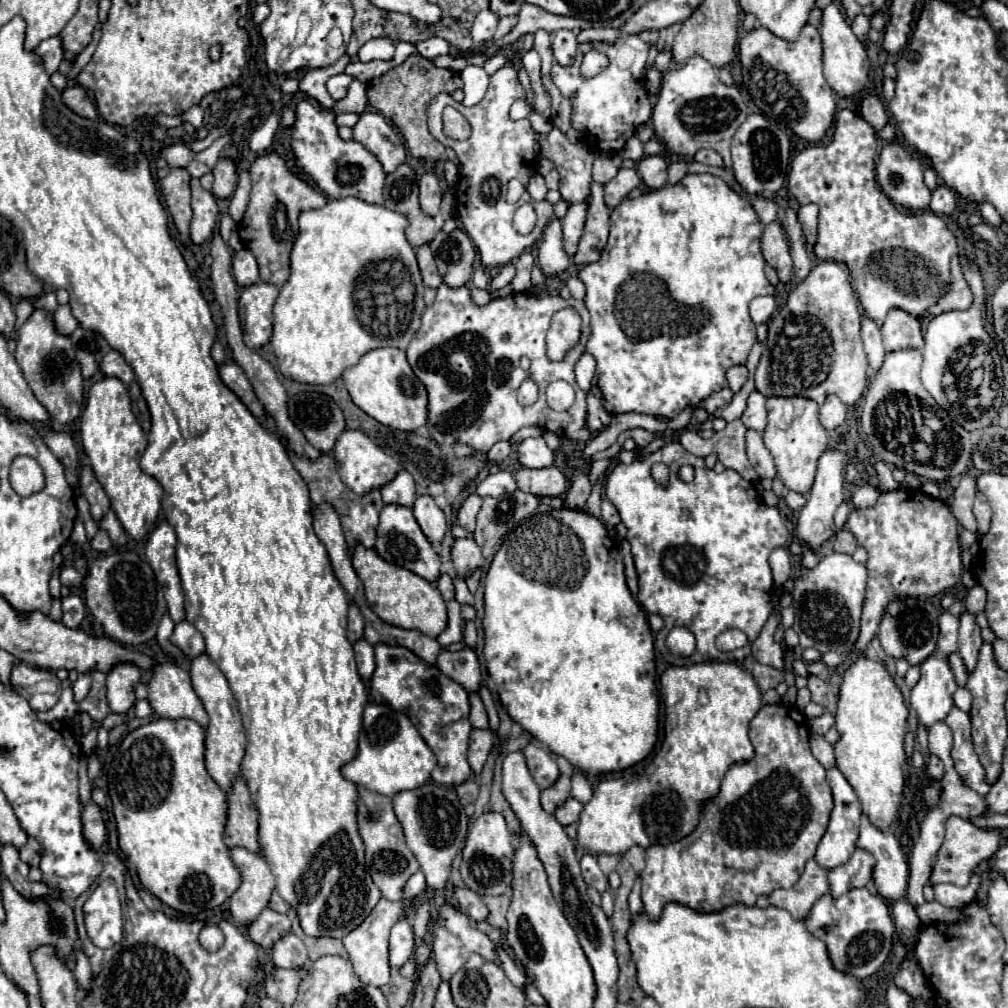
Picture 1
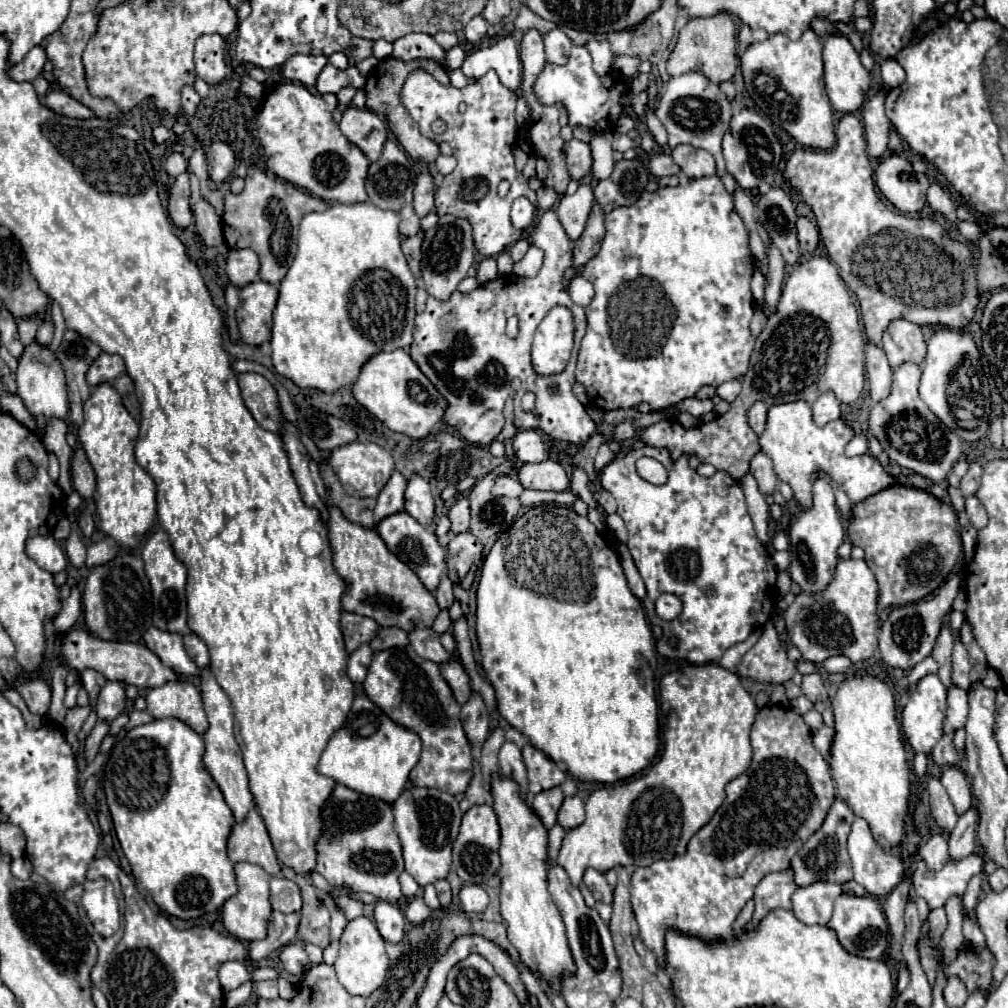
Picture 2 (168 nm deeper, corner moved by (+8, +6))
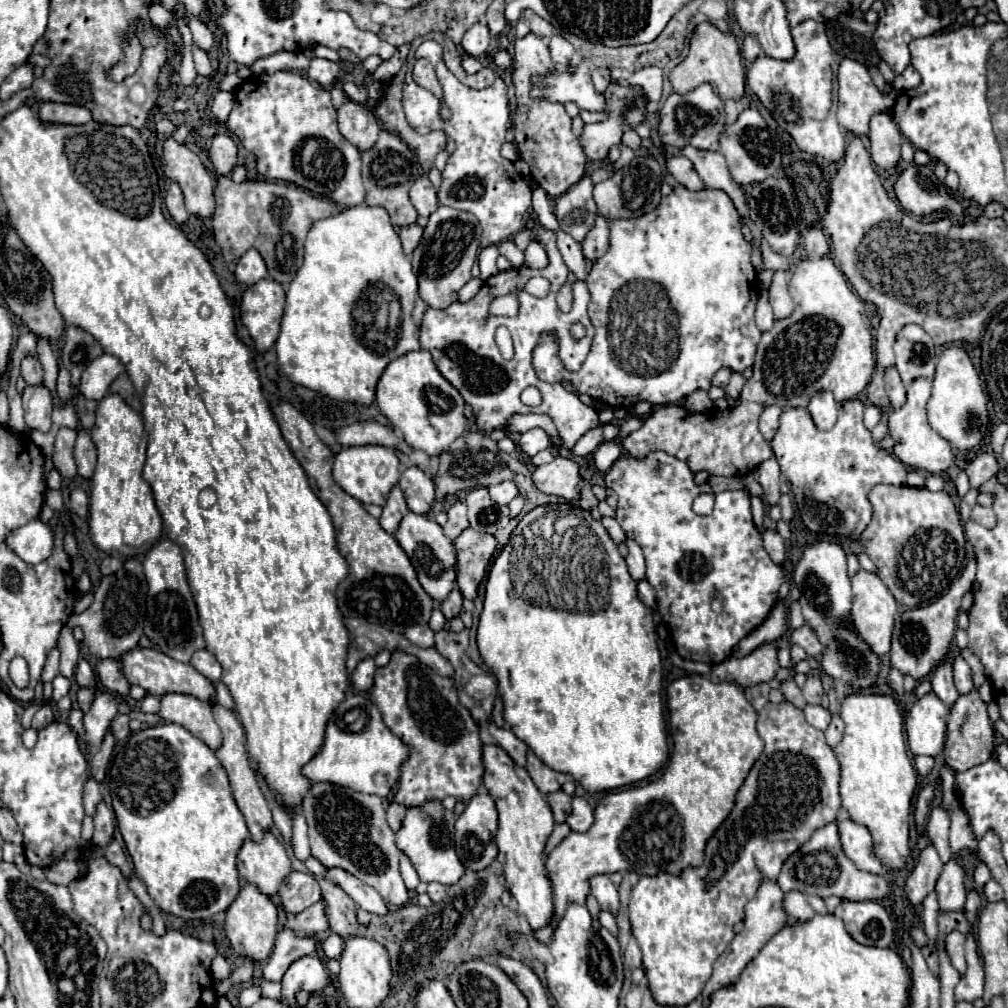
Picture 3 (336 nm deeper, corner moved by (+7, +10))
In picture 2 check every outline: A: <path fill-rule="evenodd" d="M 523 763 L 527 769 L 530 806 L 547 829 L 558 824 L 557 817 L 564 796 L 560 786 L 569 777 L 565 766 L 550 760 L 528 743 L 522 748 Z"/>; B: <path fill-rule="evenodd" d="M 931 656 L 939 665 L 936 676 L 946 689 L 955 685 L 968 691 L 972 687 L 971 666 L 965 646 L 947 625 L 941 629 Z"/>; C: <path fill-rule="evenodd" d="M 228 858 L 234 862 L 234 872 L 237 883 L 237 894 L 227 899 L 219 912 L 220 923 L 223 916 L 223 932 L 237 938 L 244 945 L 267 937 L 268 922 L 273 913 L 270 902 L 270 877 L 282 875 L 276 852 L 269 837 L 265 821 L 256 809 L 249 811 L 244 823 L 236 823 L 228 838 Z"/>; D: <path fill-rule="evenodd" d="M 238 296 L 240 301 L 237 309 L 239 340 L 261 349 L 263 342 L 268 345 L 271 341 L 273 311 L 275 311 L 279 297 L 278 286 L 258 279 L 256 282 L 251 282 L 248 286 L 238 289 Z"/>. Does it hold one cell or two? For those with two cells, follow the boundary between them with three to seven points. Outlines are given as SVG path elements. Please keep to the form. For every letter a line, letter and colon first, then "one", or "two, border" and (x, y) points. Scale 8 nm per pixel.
A: two, border (559, 787), (555, 786), (545, 789), (530, 796)
B: two, border (956, 636), (951, 652), (952, 684)
C: two, border (234, 863), (239, 861), (253, 863), (270, 876)
D: one

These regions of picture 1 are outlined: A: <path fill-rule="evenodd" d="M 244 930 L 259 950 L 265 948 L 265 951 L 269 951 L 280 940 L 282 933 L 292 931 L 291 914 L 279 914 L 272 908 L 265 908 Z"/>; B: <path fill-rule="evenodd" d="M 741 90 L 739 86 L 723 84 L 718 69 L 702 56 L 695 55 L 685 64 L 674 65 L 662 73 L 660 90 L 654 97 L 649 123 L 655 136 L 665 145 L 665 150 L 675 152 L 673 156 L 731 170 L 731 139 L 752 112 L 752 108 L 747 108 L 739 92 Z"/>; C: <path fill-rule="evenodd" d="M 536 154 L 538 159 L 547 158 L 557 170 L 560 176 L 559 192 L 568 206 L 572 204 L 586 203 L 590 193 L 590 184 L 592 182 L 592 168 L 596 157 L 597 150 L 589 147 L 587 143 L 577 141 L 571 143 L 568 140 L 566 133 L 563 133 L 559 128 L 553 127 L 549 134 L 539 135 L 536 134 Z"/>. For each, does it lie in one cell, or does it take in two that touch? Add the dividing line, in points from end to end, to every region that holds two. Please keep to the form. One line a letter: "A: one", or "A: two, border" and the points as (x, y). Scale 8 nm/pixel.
A: one
B: two, border (693, 159), (694, 154), (699, 149), (706, 147), (714, 149), (721, 156), (724, 166)
C: one

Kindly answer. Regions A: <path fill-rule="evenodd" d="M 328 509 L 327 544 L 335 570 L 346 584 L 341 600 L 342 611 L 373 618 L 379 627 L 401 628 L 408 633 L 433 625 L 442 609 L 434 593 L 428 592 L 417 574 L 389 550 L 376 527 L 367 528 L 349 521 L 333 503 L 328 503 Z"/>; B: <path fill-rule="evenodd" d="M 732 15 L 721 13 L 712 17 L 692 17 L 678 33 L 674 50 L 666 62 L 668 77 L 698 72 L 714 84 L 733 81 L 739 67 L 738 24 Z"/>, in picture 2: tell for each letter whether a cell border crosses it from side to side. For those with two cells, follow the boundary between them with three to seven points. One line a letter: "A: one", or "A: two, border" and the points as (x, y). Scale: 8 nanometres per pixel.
A: one
B: one

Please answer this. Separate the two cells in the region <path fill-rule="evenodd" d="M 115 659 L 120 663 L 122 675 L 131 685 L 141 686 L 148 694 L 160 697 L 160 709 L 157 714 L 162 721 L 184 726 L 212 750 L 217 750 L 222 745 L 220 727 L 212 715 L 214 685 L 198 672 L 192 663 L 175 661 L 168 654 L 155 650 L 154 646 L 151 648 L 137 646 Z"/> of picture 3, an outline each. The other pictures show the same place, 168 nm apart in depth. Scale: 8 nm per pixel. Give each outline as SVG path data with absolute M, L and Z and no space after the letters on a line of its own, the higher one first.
M137 646L115 659L120 663L122 675L131 685L141 686L153 696L161 697L167 692L179 692L179 694L195 696L204 702L212 702L214 698L215 689L212 681L198 672L192 663L175 661L168 654L155 650L154 646L151 648Z
M167 692L160 697L158 716L164 722L184 726L212 750L222 745L220 727L214 721L211 702L204 702L189 694Z

